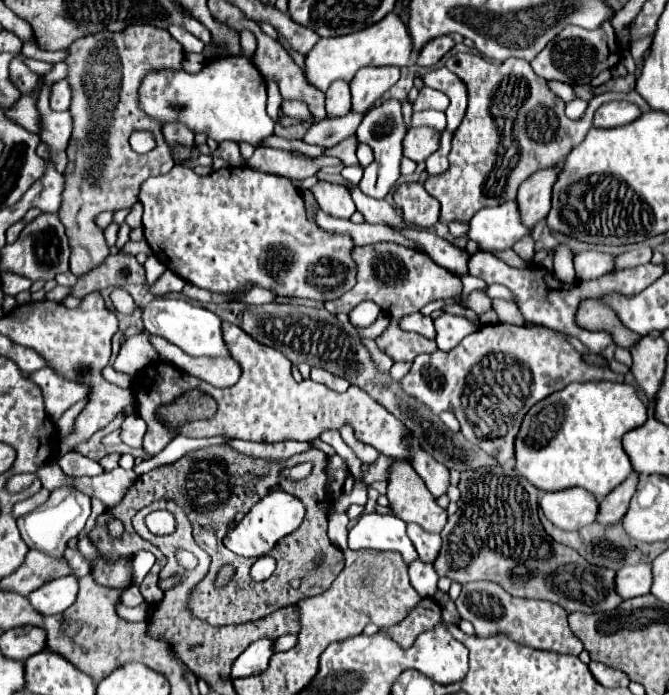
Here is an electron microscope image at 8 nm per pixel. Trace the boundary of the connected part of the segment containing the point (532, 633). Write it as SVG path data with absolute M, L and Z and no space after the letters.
M474 581L462 587L460 597L454 601L462 619L470 621L476 629L478 637L504 635L520 645L528 645L532 649L546 649L554 653L580 655L582 641L568 627L568 613L550 601L536 599L520 599L506 593L498 583L492 581Z

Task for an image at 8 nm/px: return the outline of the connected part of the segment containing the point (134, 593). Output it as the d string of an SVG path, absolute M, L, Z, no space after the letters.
M136 585L128 587L128 589L124 591L124 595L122 595L122 603L124 603L126 607L136 607L136 605L140 605L140 603L142 603L142 593L140 593L140 589L138 589Z

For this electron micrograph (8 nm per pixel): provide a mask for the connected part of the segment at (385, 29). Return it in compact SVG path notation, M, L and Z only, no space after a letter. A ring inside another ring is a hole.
M388 13L380 23L374 23L364 31L356 31L352 35L342 35L342 37L320 39L304 59L304 77L312 87L326 91L334 81L346 81L346 83L352 81L360 67L384 67L384 65L404 67L410 63L410 51L412 43L406 25L400 21L396 13Z

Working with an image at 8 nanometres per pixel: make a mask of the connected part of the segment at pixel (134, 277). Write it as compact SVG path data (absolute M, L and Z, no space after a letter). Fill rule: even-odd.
M108 255L102 265L78 277L76 285L72 287L72 295L82 299L92 291L102 291L106 287L122 287L126 283L146 283L144 267L132 255Z

